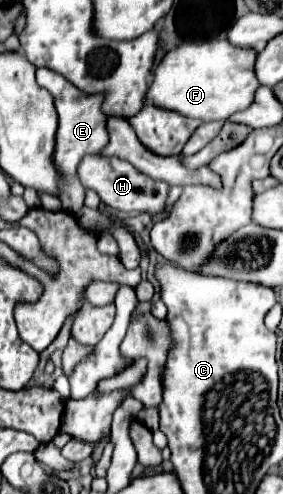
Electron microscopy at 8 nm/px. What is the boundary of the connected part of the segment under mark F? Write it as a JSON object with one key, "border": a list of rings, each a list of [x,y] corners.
{"border":[[[226,38],[184,42],[168,50],[154,68],[146,102],[202,122],[226,120],[234,112],[248,108],[254,100],[254,92],[260,86],[254,74],[254,62],[256,52],[252,48],[234,48]]]}

